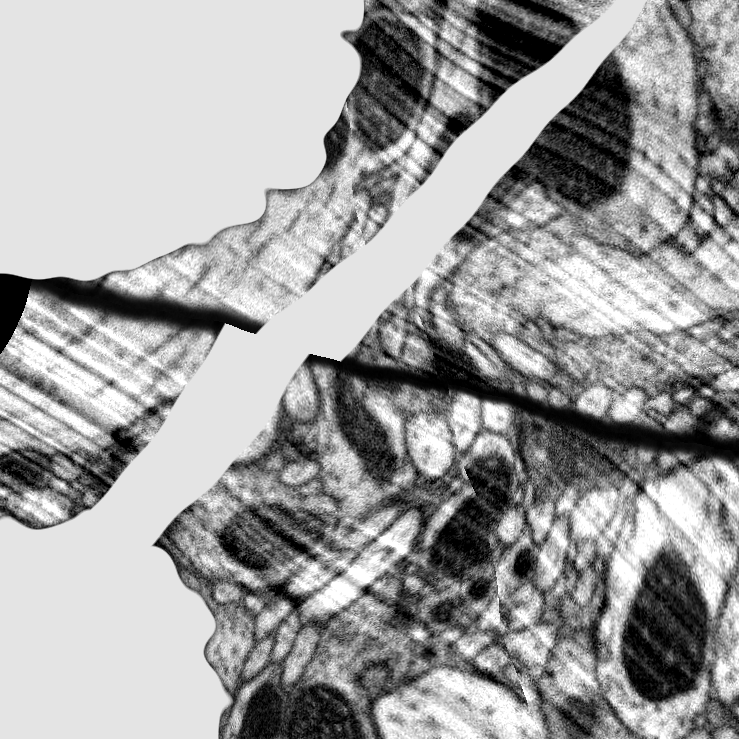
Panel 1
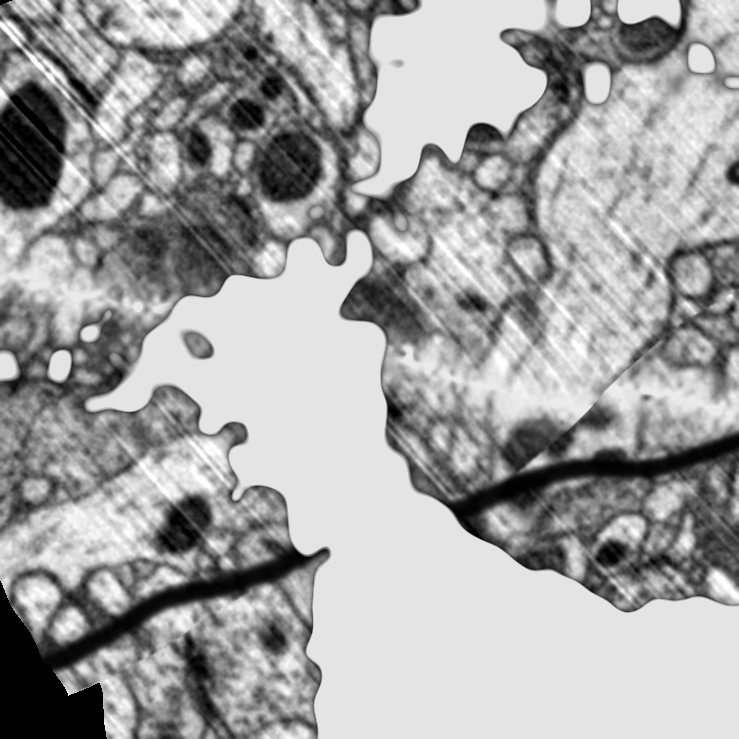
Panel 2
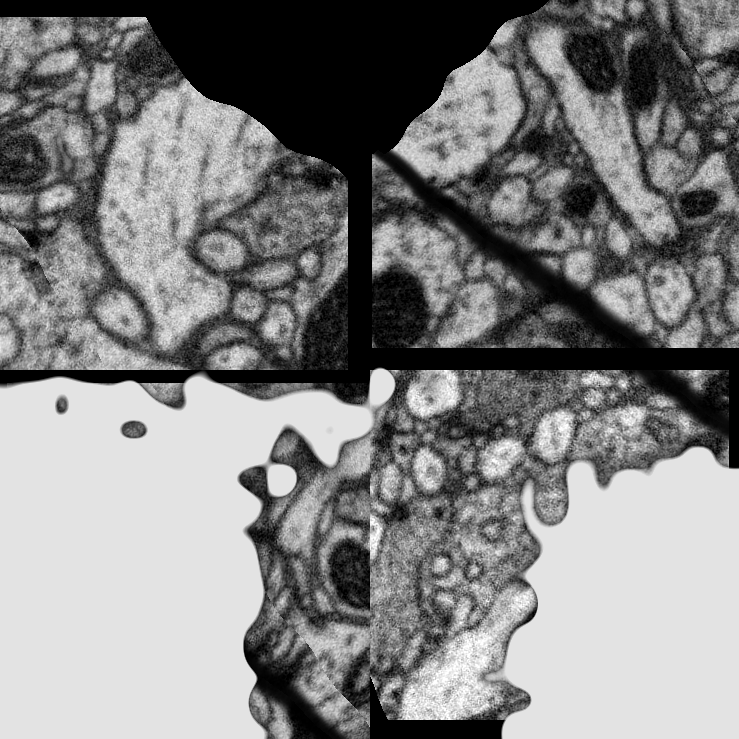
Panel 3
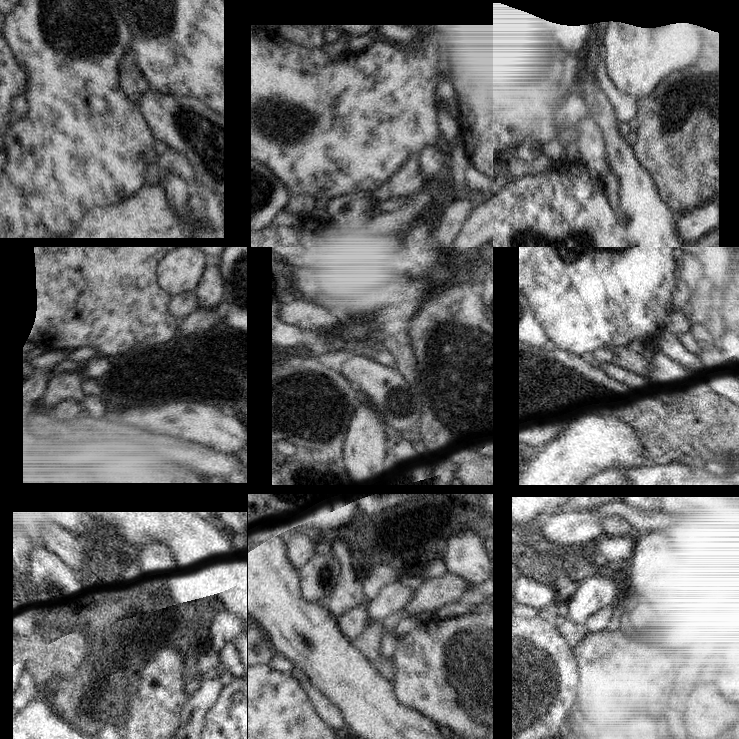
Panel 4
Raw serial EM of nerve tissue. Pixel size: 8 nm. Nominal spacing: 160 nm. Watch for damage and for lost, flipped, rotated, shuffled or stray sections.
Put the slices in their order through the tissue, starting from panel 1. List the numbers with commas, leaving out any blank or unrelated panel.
1, 2, 3, 4

